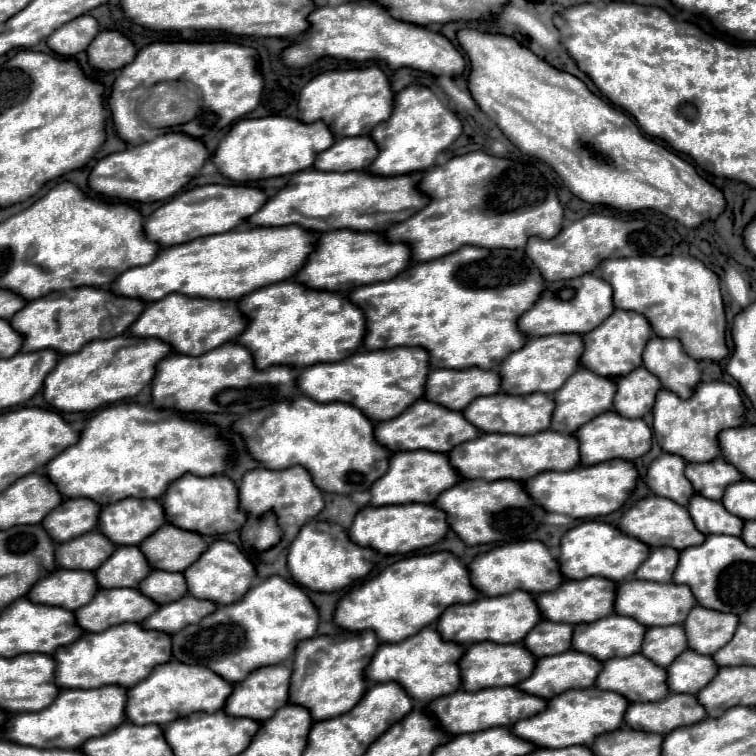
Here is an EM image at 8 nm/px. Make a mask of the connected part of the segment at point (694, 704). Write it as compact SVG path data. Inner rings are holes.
M672 693L660 703L630 703L624 721L640 731L668 735L678 727L688 727L706 719L704 707L696 695Z

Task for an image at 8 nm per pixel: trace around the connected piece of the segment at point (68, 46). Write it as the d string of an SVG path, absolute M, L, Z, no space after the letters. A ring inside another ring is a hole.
M80 15L78 19L72 19L66 23L66 27L60 27L50 35L46 41L52 51L64 57L74 57L80 51L86 51L92 39L98 35L100 25L92 15Z

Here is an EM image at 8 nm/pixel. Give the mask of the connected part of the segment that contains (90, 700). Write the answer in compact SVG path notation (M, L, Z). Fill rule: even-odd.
M110 685L110 687L98 687L98 689L60 689L56 701L38 711L38 713L16 713L12 715L4 725L4 739L14 739L14 743L26 743L30 747L46 747L46 749L80 749L88 739L100 737L116 729L126 721L124 705L128 701L128 689Z

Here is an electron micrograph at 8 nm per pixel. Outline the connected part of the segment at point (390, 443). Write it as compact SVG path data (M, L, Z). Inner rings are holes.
M420 399L410 409L406 409L402 415L376 425L378 443L388 447L392 453L414 451L414 449L448 453L456 445L460 445L464 441L470 441L470 439L476 439L478 435L480 435L480 429L474 427L460 411L452 411L444 405L438 405L434 401L428 401L428 399Z

